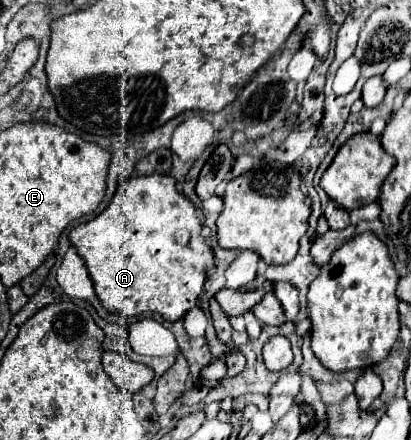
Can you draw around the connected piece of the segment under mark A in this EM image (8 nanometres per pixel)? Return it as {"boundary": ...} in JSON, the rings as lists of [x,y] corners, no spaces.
{"boundary":[[[152,173],[128,177],[120,183],[110,205],[92,221],[74,227],[68,237],[78,255],[84,259],[94,281],[96,297],[106,311],[116,311],[128,317],[154,311],[166,321],[176,321],[196,305],[206,281],[206,267],[214,263],[212,249],[204,243],[200,231],[202,221],[196,215],[194,205],[176,191],[176,181],[170,175]]]}

